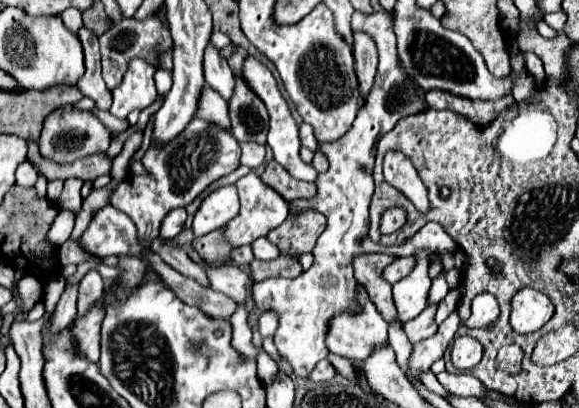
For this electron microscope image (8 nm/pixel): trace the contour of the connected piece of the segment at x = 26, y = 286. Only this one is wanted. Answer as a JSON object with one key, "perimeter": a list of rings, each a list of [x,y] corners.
{"perimeter":[[[26,275],[26,277],[22,277],[22,279],[18,281],[18,291],[20,291],[20,295],[22,295],[22,299],[24,299],[24,305],[26,305],[24,311],[18,311],[18,317],[20,317],[20,319],[26,319],[28,311],[30,311],[30,309],[40,301],[40,297],[42,297],[42,281],[36,279],[36,277],[32,277],[32,275]]]}

